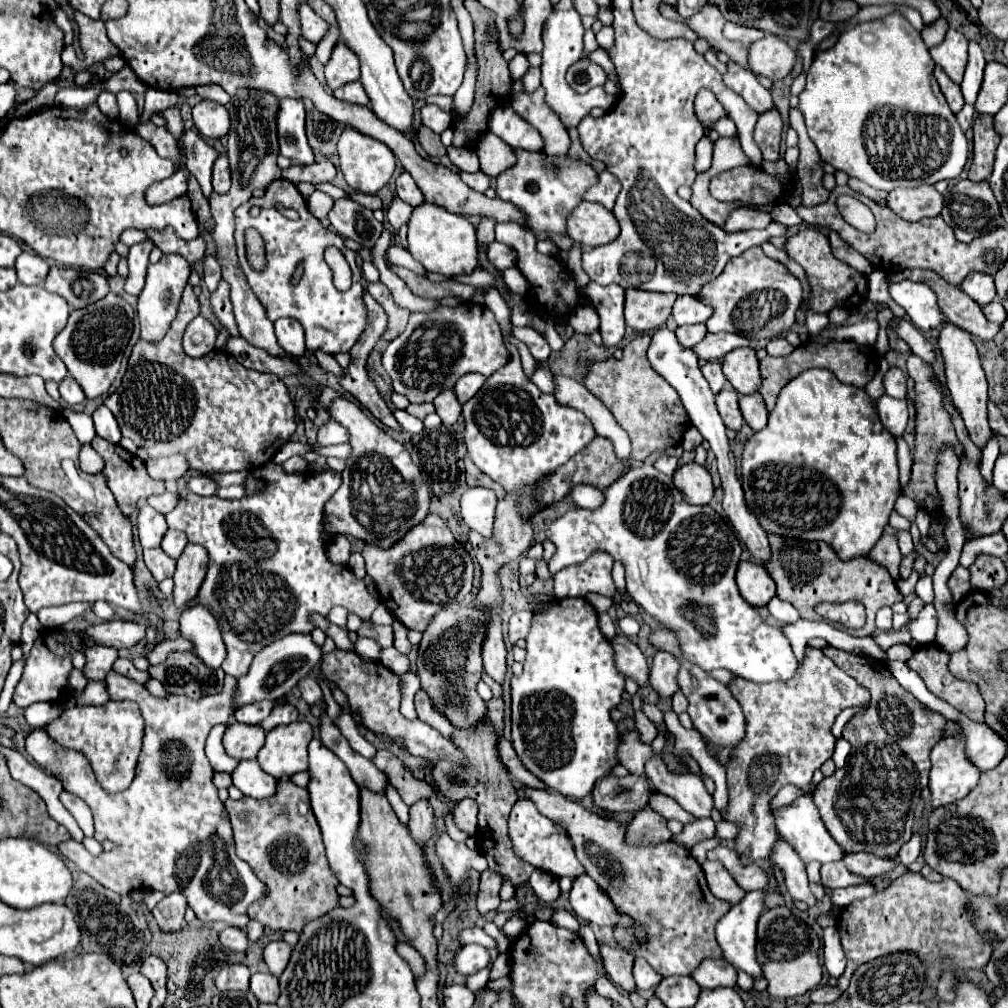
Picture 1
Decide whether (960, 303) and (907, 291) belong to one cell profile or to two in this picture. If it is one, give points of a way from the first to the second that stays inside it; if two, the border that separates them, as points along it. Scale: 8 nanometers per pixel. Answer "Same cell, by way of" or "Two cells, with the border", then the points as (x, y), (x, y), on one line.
Two cells, with the border (888, 283), (898, 283), (907, 279), (911, 282), (929, 285), (937, 293), (939, 306), (947, 317), (948, 323)

